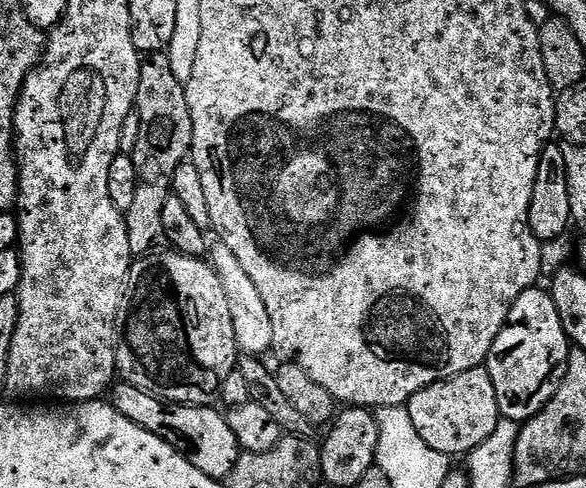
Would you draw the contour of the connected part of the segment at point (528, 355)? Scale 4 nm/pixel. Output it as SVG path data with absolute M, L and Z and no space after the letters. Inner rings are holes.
M530 288L515 299L513 307L509 310L509 321L499 332L499 336L495 336L489 349L489 357L483 363L495 384L502 419L510 418L511 421L517 422L516 424L525 424L536 418L537 413L553 399L553 394L559 388L561 378L565 374L565 366L569 363L569 335L565 333L563 320L559 316L557 305L553 302L552 293L548 289L541 289Z

